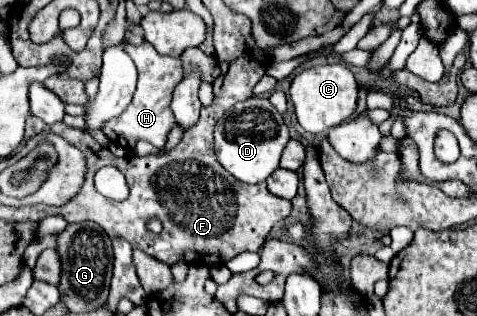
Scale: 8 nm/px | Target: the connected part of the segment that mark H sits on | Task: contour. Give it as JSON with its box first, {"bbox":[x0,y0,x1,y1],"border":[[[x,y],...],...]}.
{"bbox":[102,43,184,149],"border":[[[142,43],[140,47],[128,45],[126,51],[132,57],[132,61],[134,61],[134,65],[138,69],[138,87],[136,87],[134,99],[126,107],[126,111],[122,115],[114,117],[114,119],[108,119],[104,123],[104,127],[102,127],[102,131],[112,143],[118,143],[118,145],[122,145],[126,149],[134,149],[134,145],[138,141],[148,141],[156,149],[164,149],[170,127],[174,127],[174,123],[176,123],[174,115],[170,111],[170,99],[172,99],[174,87],[184,77],[180,59],[158,55],[158,51],[154,51],[154,47],[150,47],[150,43]]]}

